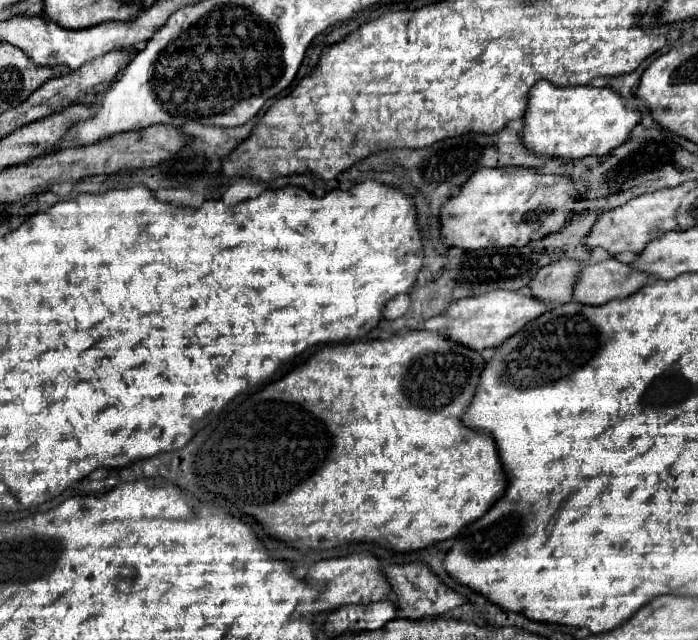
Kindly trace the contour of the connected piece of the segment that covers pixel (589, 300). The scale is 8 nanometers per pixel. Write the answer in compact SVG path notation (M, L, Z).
M612 257L608 261L588 265L588 267L582 269L582 273L578 277L578 283L574 287L574 299L578 303L584 303L584 305L604 305L610 299L620 299L620 297L628 297L628 295L636 293L640 287L644 287L648 283L648 279L650 279L648 273L644 273L640 269L634 269L632 265L622 263L622 261Z

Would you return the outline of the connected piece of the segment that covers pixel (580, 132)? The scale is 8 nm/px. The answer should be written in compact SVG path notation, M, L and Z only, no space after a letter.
M538 81L530 89L522 141L538 155L556 155L580 159L586 155L606 155L630 139L630 131L640 123L642 113L628 109L624 97L610 87L566 85L556 87L548 81Z

